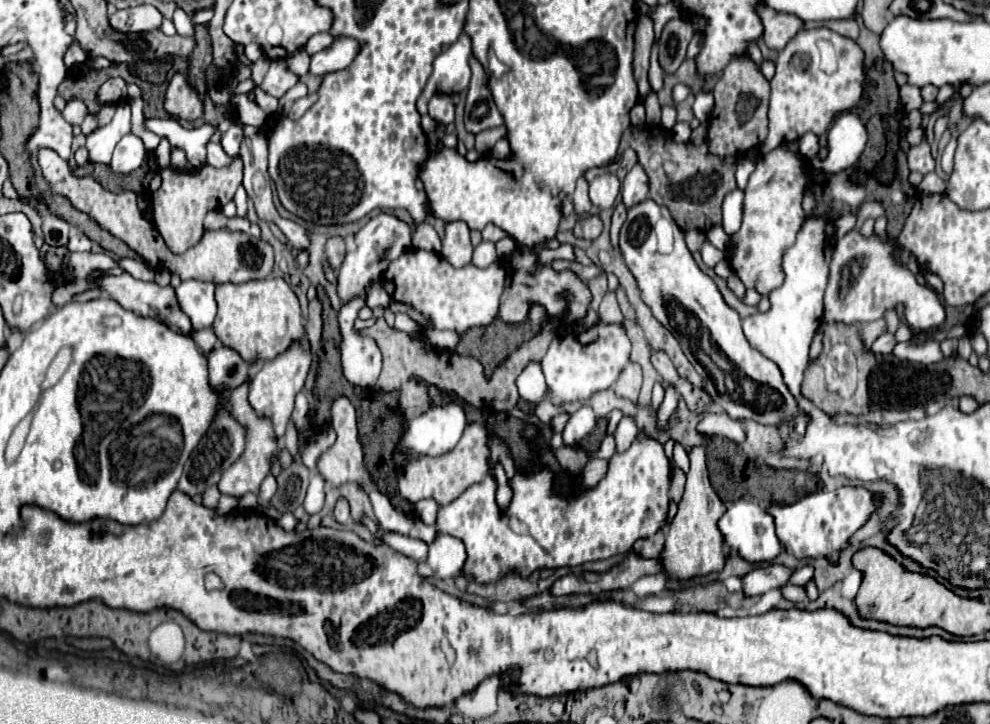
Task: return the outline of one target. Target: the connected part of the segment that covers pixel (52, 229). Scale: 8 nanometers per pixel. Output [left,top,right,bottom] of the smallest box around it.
[34,201,70,245]

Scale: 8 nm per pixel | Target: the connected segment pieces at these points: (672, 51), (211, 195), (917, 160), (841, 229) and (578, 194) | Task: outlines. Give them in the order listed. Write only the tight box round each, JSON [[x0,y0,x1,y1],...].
[[658,19,694,75],[152,157,242,253],[908,143,936,175],[836,213,858,239],[574,177,592,215]]

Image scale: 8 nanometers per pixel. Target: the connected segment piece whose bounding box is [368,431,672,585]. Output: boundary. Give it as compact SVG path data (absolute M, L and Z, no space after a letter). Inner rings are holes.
M640 431L628 451L616 453L606 475L592 489L582 489L582 477L572 475L570 493L562 495L554 489L556 473L542 463L532 463L508 481L512 501L502 511L496 503L498 483L494 475L468 487L458 499L438 509L434 525L426 525L416 515L394 509L390 499L378 489L370 489L370 503L378 525L384 531L420 539L430 545L438 533L452 535L466 545L466 561L462 573L476 583L496 583L506 573L530 577L536 569L576 567L588 561L600 561L628 553L638 539L650 539L666 523L670 505L670 459L664 447Z

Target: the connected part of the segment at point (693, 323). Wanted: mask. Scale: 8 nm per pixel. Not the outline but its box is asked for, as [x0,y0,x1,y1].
[620,199,810,435]

